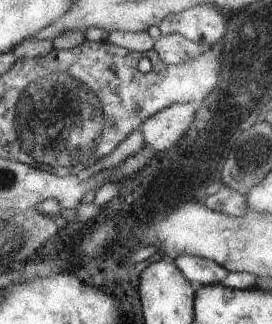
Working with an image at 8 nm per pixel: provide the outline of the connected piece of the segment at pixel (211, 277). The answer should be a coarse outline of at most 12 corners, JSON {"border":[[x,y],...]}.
{"border":[[180,254],[173,263],[195,286],[217,284],[228,271],[217,262]]}

